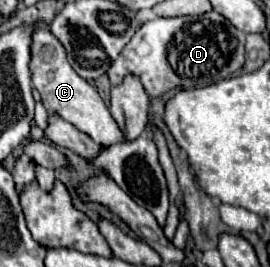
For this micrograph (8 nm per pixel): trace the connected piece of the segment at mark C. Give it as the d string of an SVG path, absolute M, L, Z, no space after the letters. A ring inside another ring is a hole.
M49 29L35 31L35 35L33 35L31 73L33 73L33 85L41 93L43 105L49 111L49 115L59 115L61 119L73 123L81 133L89 135L97 145L103 145L105 149L125 141L119 125L111 117L111 113L109 113L105 101L99 97L97 89L75 73L75 69L69 65L69 61L65 57L65 47Z

